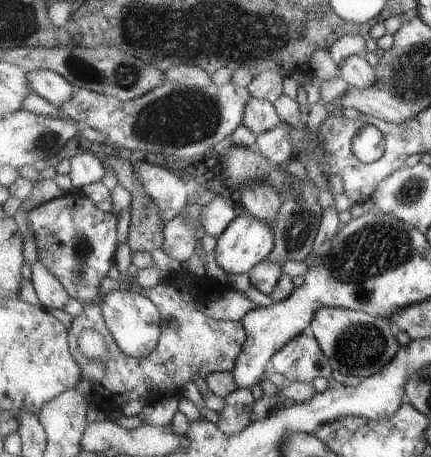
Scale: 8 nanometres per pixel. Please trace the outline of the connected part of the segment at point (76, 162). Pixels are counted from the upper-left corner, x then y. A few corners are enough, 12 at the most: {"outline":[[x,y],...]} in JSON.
{"outline":[[97,151],[69,157],[74,191],[100,182],[106,167]]}

